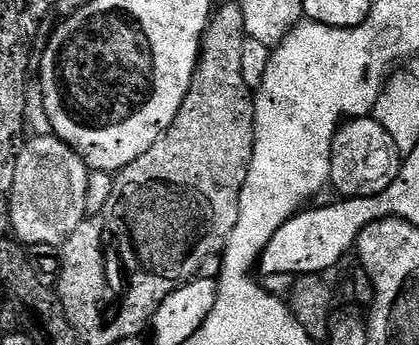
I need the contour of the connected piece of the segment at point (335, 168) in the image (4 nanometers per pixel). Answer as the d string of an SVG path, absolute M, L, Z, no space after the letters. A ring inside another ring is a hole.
M372 117L348 119L336 131L331 141L330 186L336 187L340 196L360 199L369 187L380 186L392 172L392 143L386 131ZM388 173L388 175L387 175ZM387 175L387 176L386 176Z

